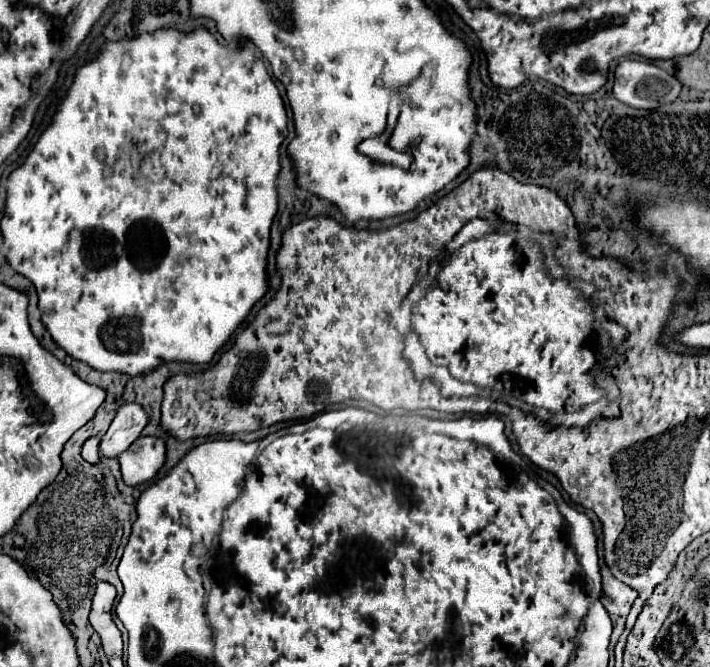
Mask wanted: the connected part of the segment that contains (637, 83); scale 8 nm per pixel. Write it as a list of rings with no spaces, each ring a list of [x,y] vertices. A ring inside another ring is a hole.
[[[624,60],[614,70],[612,94],[632,108],[648,110],[674,102],[680,88],[682,84],[674,76],[648,62]]]

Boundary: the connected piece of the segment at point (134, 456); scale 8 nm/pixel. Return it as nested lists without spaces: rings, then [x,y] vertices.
[[[140,436],[126,452],[120,454],[122,476],[126,484],[152,480],[166,462],[166,446],[158,436]]]

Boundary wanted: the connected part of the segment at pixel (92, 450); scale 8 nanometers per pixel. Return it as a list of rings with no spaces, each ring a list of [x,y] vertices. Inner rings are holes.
[[[90,438],[84,442],[82,446],[82,458],[90,464],[98,464],[100,462],[100,452],[98,452],[98,442],[100,438]]]

